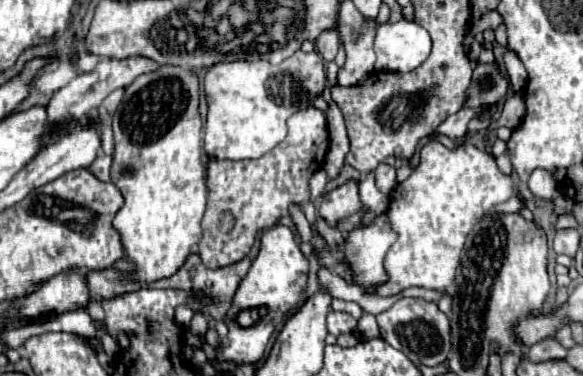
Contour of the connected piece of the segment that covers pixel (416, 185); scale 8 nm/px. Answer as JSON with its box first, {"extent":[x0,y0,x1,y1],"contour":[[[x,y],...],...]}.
{"extent":[380,142,514,296],"contour":[[[428,142],[420,154],[438,156],[420,156],[422,162],[418,164],[418,168],[390,194],[388,218],[392,222],[392,228],[398,232],[398,240],[390,246],[384,260],[386,270],[390,274],[390,282],[380,286],[380,296],[392,296],[410,286],[450,286],[454,282],[454,274],[460,264],[460,252],[468,232],[492,206],[506,202],[514,194],[512,178],[500,172],[494,156],[484,150],[478,150],[468,142],[456,148],[446,148],[440,142]]]}

